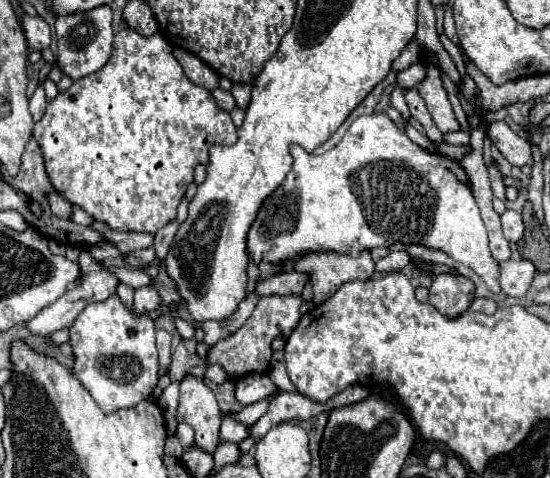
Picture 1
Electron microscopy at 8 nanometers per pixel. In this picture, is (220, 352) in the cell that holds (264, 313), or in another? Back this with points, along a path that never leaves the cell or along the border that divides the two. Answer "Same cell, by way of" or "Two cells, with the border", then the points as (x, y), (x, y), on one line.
Same cell, by way of (244, 331)

